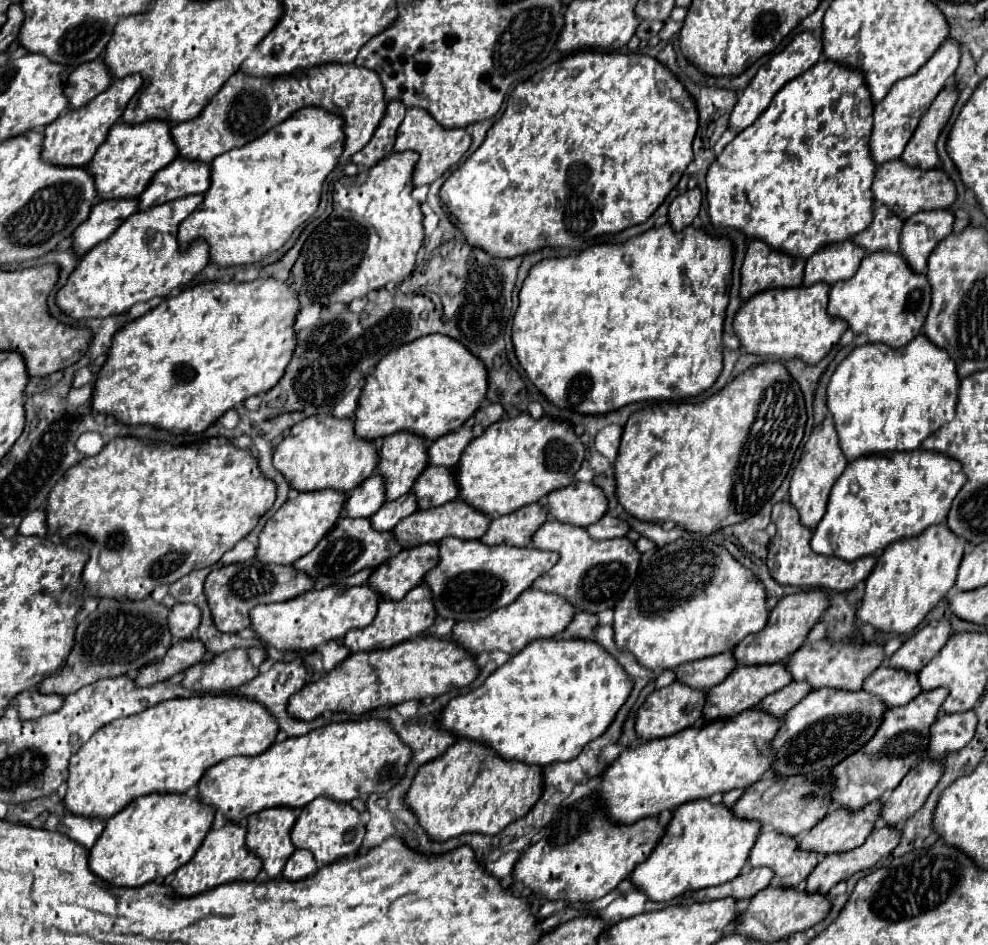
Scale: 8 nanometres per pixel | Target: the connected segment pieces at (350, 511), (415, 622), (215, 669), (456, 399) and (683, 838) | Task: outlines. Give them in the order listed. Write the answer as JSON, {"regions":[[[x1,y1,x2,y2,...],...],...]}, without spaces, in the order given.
{"regions":[[[373,473,361,485,357,485,345,499,345,517,371,517,385,503,385,485,381,475]],[[419,585,415,589,411,589,401,601,389,601,383,599,379,603,379,611,377,617,365,627,365,629,353,629,345,635,343,643,351,653,359,653,359,651,375,651,375,649,387,649,393,647,397,643,409,641,415,635,423,635,435,621,435,609,433,609,433,597,431,597,431,589,427,585]],[[233,649,217,657,203,659,183,673,181,685,197,693,227,693,239,689,257,677,259,665,265,661,265,649]],[[425,335,407,345,401,345,399,349,393,349,379,361,375,371,365,377,365,385,361,389,355,411,355,433,359,439,373,441,397,431,409,431,427,441,435,441,437,437,459,429,479,409,481,401,485,399,485,391,485,365,475,355,471,355,465,347,461,347,461,343,447,335]],[[707,799,689,801,673,811,663,839,655,845,653,853,633,869,629,881,657,903,667,903,679,895,693,893,703,887,723,885,735,879,747,865,749,849,753,847,757,833,757,821,737,819,723,805,711,805]]]}

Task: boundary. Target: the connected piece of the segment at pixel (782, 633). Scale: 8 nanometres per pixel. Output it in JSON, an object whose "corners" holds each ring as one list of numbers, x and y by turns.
{"corners":[[821,589,815,591,803,591,803,593,795,593,795,595,787,595,785,599,781,599,769,613,769,621,767,625,755,633,745,637,743,641,739,641,733,649,733,657,737,663,741,665,765,665,765,663,777,663,777,661,787,661,805,641,807,633,811,631,811,627,819,621,821,613,829,607,829,599,827,593]]}

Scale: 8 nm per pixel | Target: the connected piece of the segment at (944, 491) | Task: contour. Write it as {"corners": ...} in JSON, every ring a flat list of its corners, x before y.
{"corners":[[915,449,907,453,883,453,883,455,869,455,861,457,847,465,843,475,835,481,827,511,819,525,813,531,811,549,821,555,833,555,843,561,855,561,865,555,881,555,891,543,917,537,921,531,925,531,931,525,943,523,947,517,947,511,951,507,951,501,967,481,961,463,955,459,949,459,941,453]]}

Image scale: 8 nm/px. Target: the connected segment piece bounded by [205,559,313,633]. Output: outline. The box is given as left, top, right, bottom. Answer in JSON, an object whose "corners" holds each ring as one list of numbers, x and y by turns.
{"corners":[[249,559,247,563,231,563,215,569,205,581,205,597,213,615,213,623,223,633,237,633,249,627,249,611,255,605,289,601,311,589,313,581,305,573,295,571,291,565,263,565,257,559]]}

